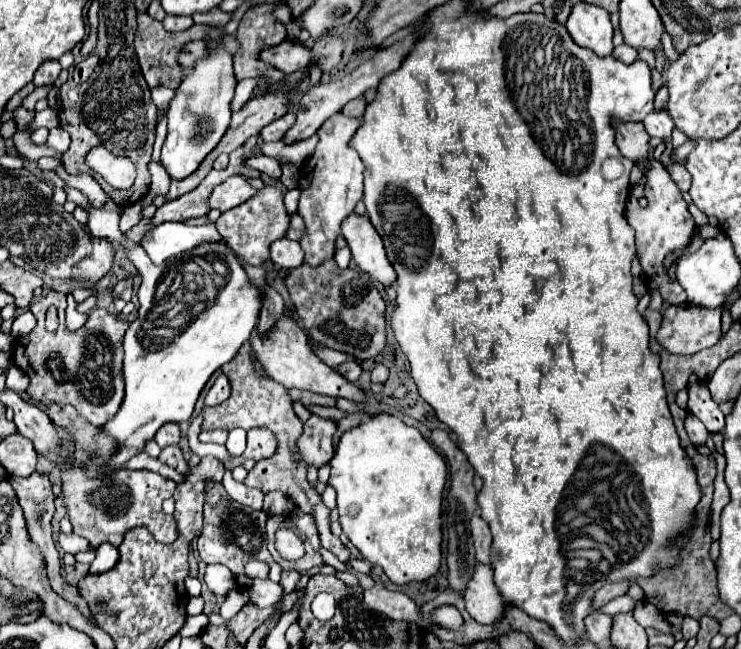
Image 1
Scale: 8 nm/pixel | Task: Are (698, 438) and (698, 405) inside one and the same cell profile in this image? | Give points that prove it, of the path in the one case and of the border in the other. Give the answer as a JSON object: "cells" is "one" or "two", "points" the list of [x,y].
{"cells":"two","points":[[688,412],[691,412],[693,413],[693,415],[695,415],[695,417],[698,417],[705,424],[707,431],[710,432]]}

